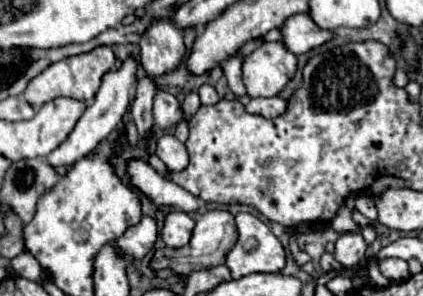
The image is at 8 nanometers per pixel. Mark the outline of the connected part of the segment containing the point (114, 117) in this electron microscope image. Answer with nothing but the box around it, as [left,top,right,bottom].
[46,58,136,168]

